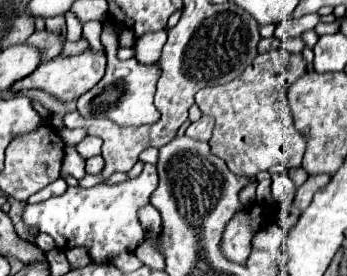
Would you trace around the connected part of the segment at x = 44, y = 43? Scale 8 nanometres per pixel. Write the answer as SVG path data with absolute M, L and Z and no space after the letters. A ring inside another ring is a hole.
M48 30L34 32L26 42L28 42L30 46L34 46L34 48L40 50L40 54L42 54L42 62L48 62L48 60L56 58L56 56L60 54L60 50L62 50L62 44L64 44L62 38L50 34Z

